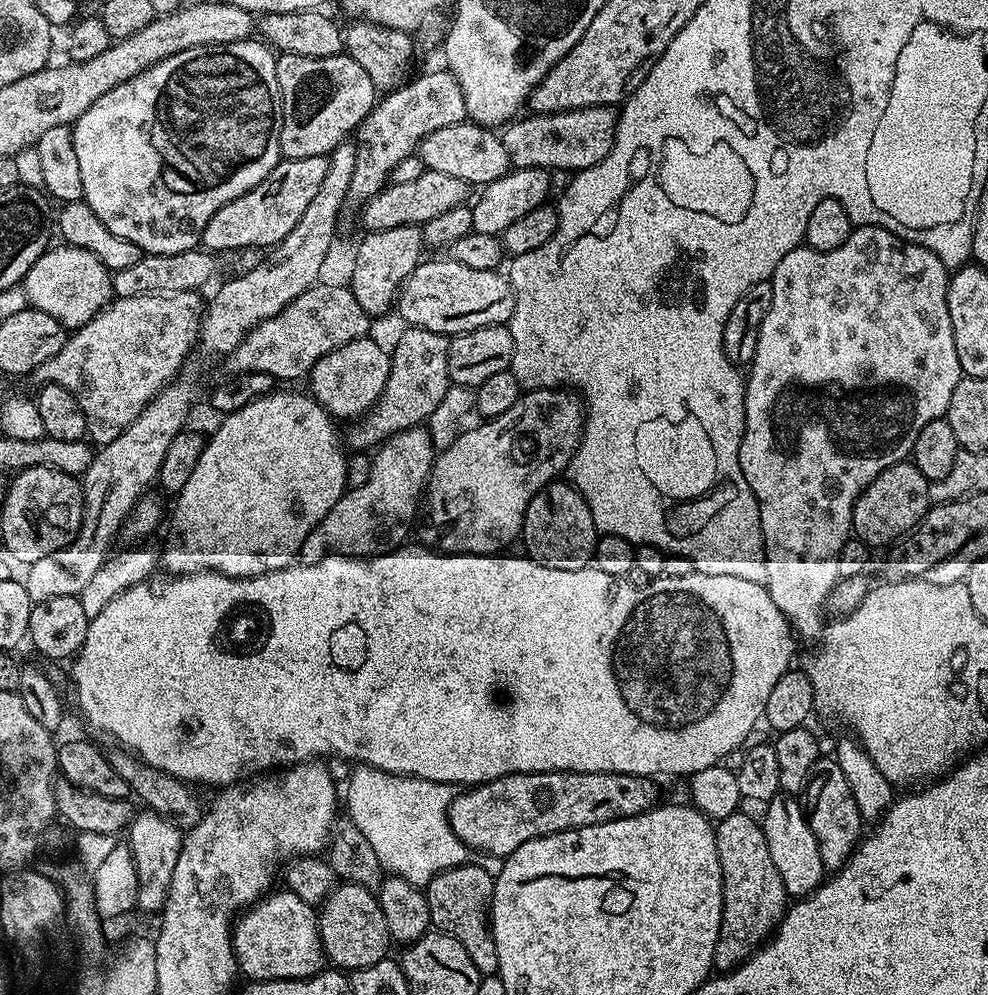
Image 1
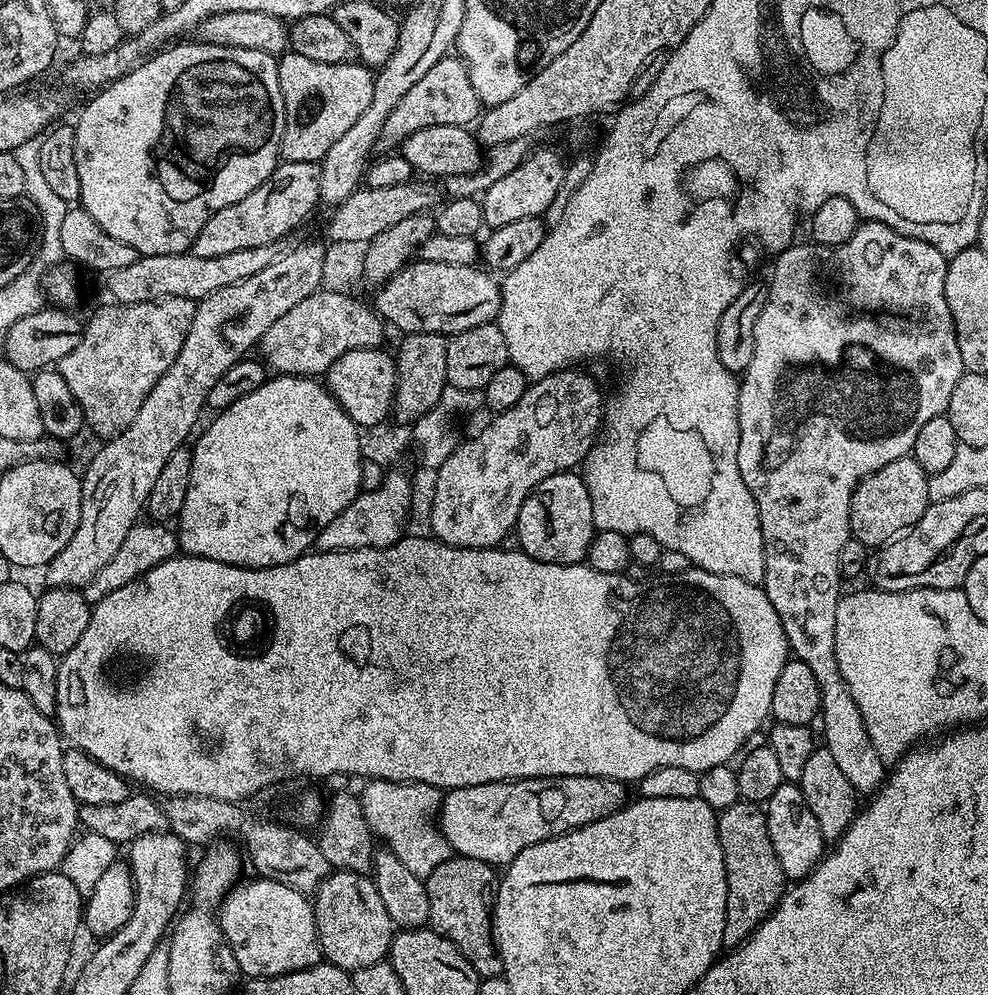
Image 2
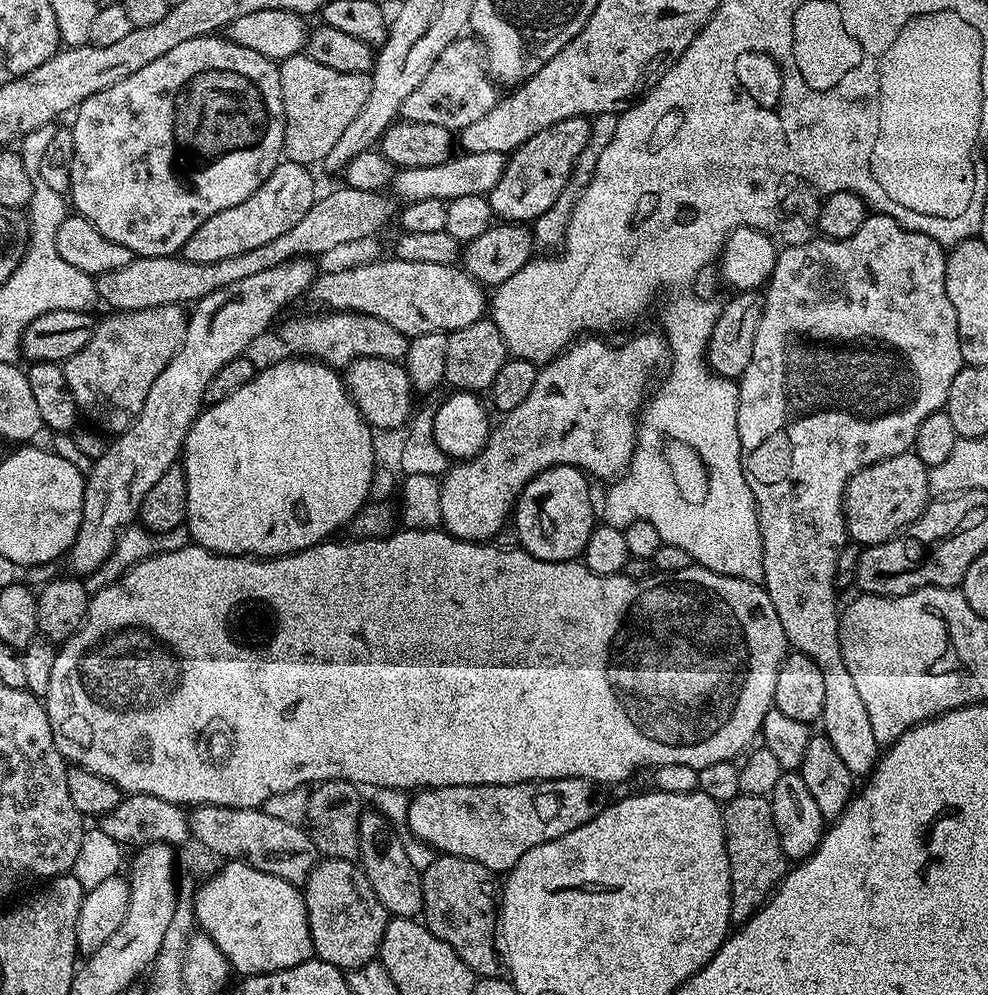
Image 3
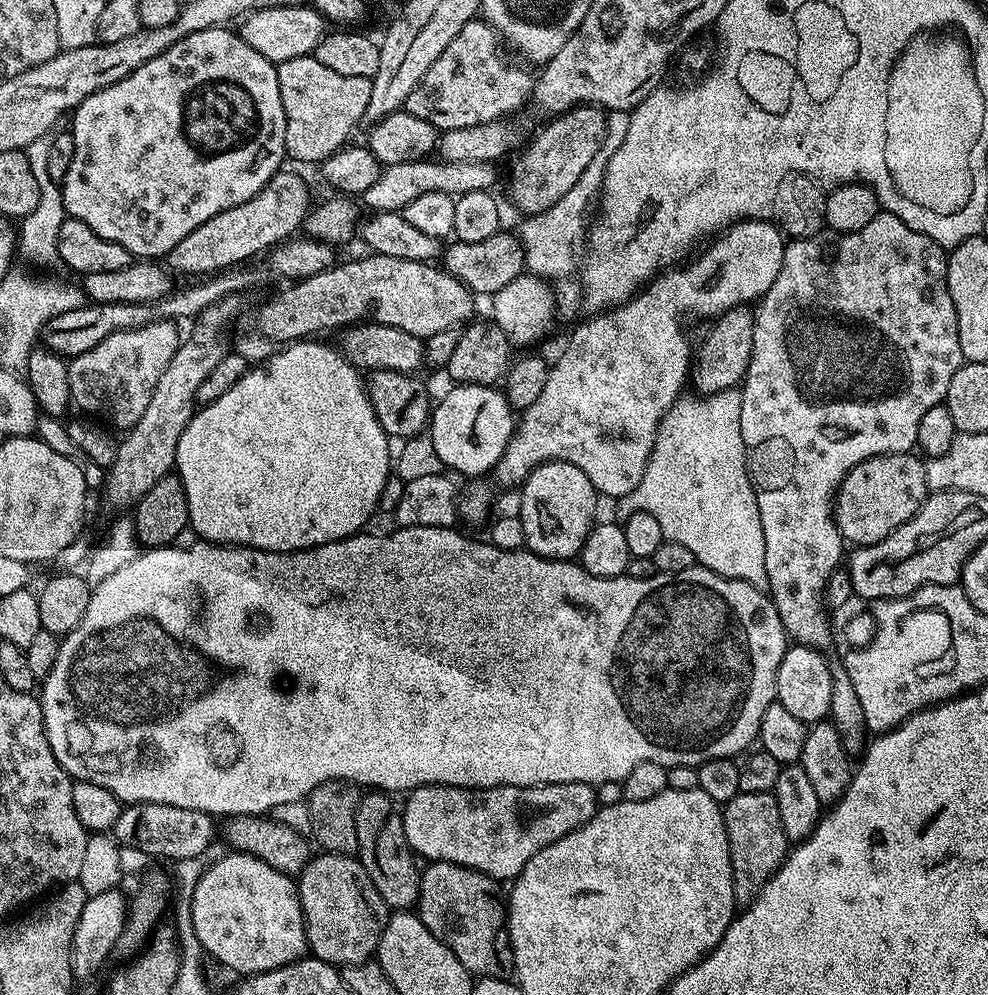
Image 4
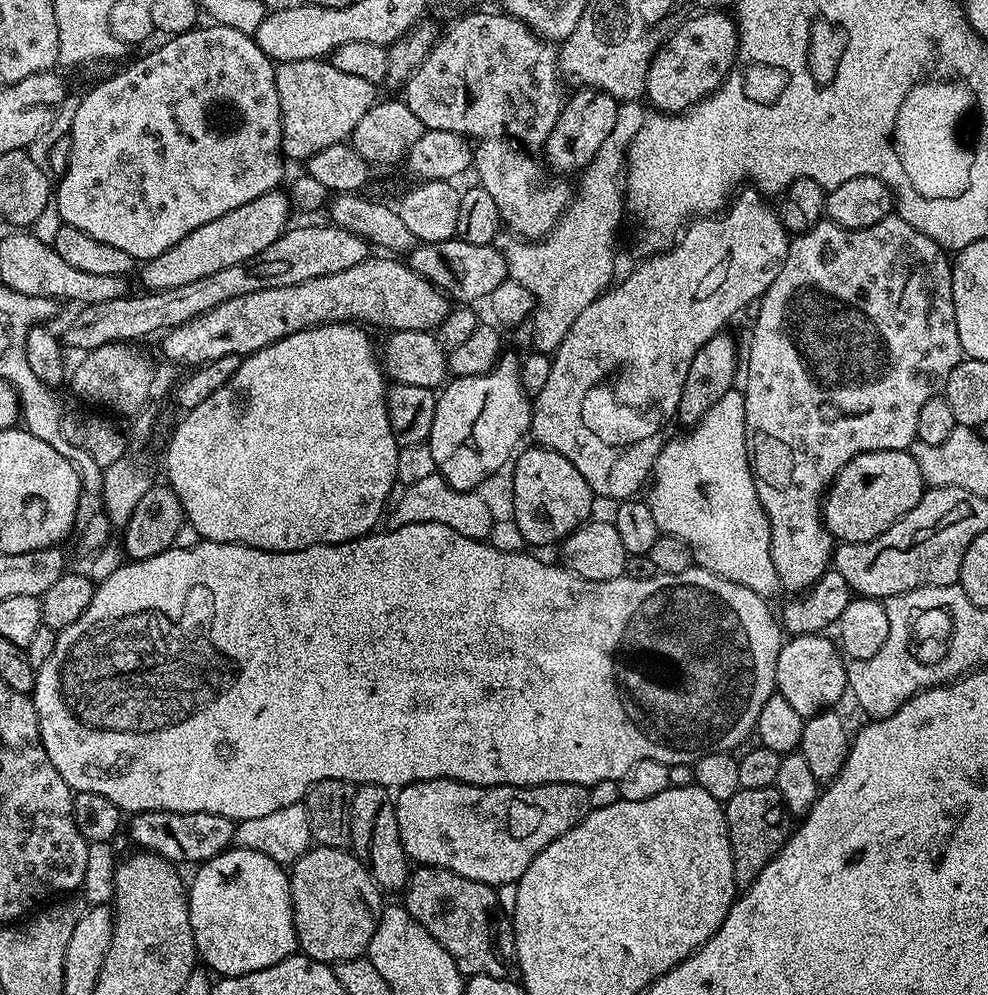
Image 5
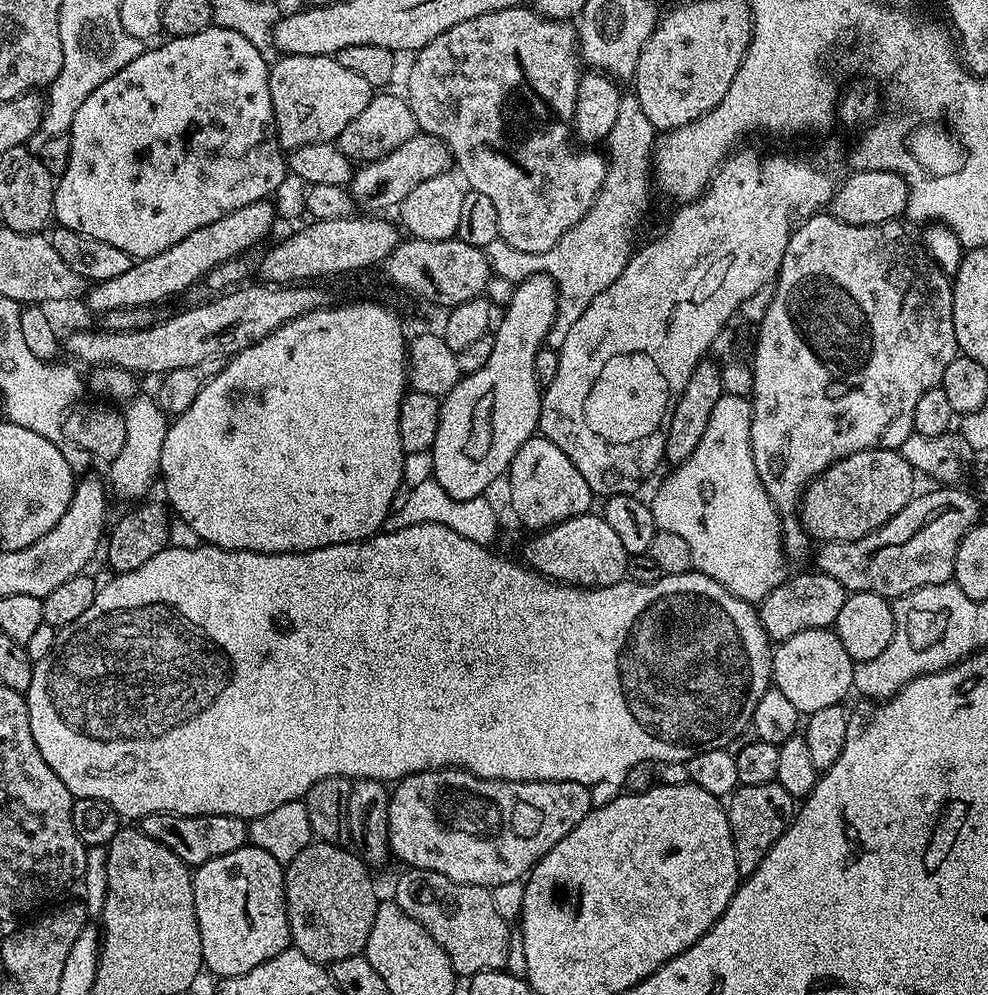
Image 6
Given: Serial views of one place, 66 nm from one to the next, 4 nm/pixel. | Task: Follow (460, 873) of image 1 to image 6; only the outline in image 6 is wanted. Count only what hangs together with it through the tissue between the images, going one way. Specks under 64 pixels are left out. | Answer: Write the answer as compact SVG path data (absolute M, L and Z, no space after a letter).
M408 868L396 880L394 902L406 914L410 914L410 918L414 918L414 922L418 922L418 926L422 926L426 934L430 934L430 938L434 938L434 942L442 946L442 950L446 950L450 966L456 971L457 977L471 978L480 972L498 972L508 966L508 951L514 932L513 929L508 929L508 924L492 896L495 896L493 889L454 882L446 878L446 874L438 874L434 870Z

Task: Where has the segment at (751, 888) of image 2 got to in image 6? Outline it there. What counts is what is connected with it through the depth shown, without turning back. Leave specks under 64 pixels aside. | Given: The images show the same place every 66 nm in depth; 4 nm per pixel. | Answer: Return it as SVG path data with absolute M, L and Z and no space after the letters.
M778 783L762 786L740 784L731 796L727 797L728 821L734 838L734 858L741 877L747 878L758 870L762 858L778 842L778 838L787 830L794 815L794 797Z

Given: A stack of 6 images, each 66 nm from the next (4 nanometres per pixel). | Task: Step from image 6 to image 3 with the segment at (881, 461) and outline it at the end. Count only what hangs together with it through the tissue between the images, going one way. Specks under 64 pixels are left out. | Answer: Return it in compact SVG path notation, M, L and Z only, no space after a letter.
M912 450L858 470L844 491L844 521L849 537L860 546L881 544L914 523L930 503L928 470Z

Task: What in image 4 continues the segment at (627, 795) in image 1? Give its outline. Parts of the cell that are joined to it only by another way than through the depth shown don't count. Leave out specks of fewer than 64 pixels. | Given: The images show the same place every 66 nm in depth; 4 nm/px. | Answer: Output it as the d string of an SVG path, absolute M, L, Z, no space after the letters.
M422 784L407 793L408 801L402 804L402 826L406 830L406 842L412 847L413 853L425 861L445 860L458 866L466 866L470 870L478 870L482 874L491 876L497 882L508 882L515 878L523 870L526 862L538 854L546 846L550 846L558 838L570 834L576 828L580 828L593 814L598 811L596 804L597 789L591 784L536 784L533 788L519 788L518 786L498 786L497 788L455 788L449 784Z

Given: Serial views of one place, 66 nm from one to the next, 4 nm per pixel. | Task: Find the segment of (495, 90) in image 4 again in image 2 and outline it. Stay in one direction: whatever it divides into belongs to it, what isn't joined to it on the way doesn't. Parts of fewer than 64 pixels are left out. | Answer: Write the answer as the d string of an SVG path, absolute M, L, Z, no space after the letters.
M449 54L434 62L434 66L426 70L426 75L407 94L402 94L402 98L386 118L382 136L393 146L399 146L404 143L406 137L414 134L414 130L447 124L468 126L481 115L481 112L482 105L478 94L474 94L474 86L470 86L468 68L459 55Z

